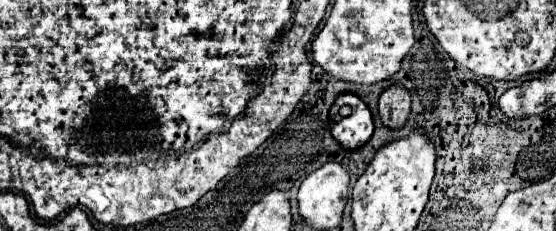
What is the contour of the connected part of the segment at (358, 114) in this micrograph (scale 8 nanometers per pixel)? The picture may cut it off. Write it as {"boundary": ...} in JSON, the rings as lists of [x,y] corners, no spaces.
{"boundary":[[[352,93],[340,95],[330,109],[330,131],[346,151],[364,147],[374,133],[370,109],[360,97]]]}

